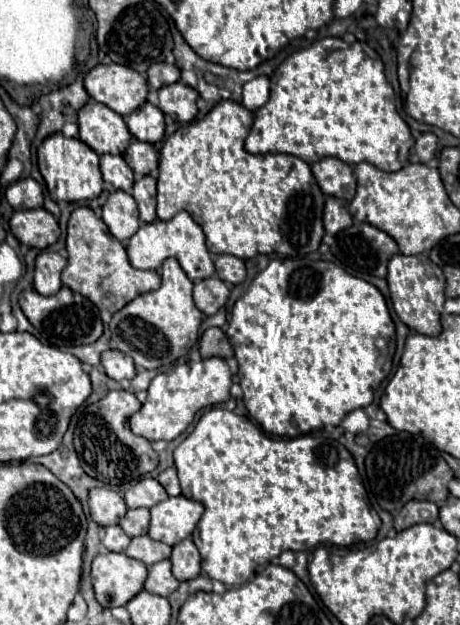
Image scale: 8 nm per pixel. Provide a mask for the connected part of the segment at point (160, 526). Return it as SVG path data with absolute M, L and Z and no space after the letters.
M183 495L167 497L151 507L149 537L167 545L187 539L203 515L203 505Z

